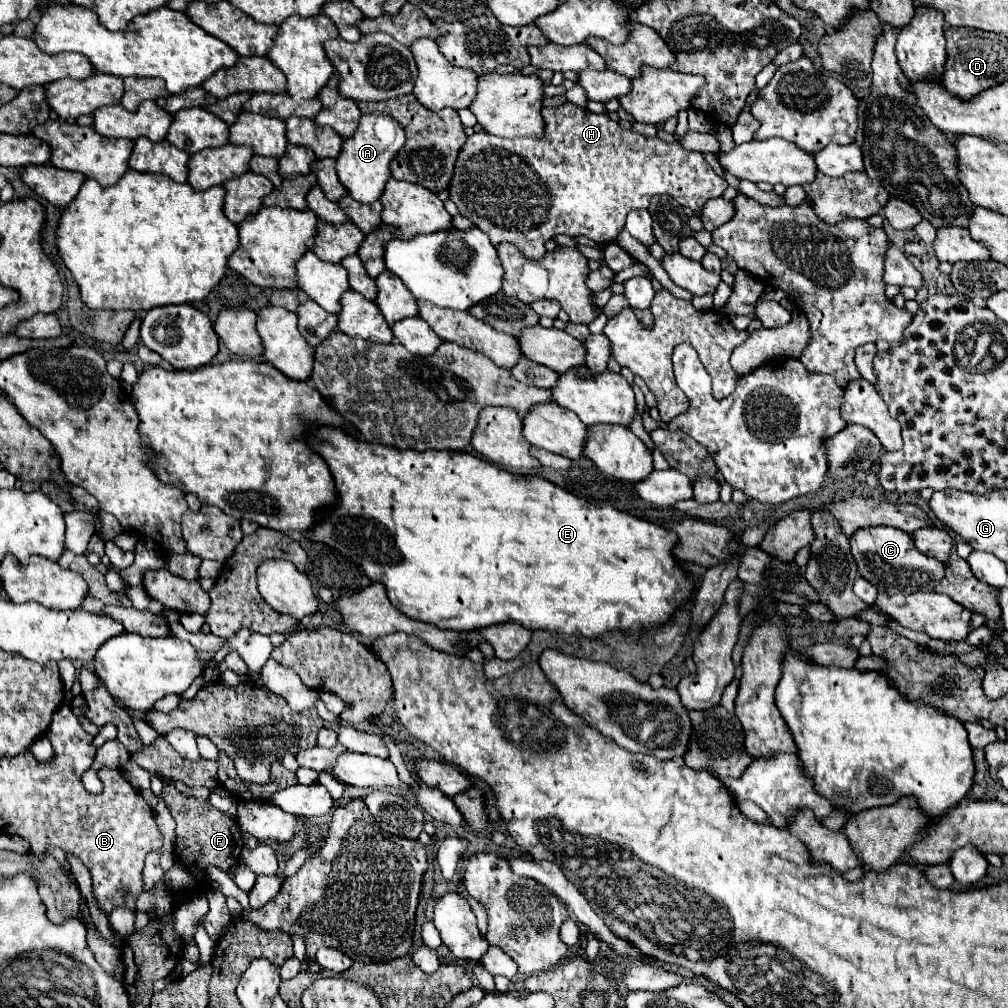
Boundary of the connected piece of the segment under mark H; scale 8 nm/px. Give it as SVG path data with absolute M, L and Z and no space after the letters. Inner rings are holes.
M564 102L562 106L556 106L556 108L542 108L542 116L544 116L544 136L542 138L496 138L492 134L486 134L486 132L478 132L478 134L472 134L464 148L460 150L460 156L456 160L456 168L454 168L454 176L450 180L450 186L448 186L448 194L450 194L450 200L456 204L458 212L466 218L470 218L470 222L480 228L484 234L488 234L488 238L492 240L492 244L500 244L500 242L512 242L516 244L526 258L532 258L532 260L540 260L544 254L546 254L546 248L544 248L544 242L548 238L552 238L554 234L568 234L568 236L578 236L578 234L584 234L588 236L590 240L598 242L598 244L610 244L616 240L618 232L624 228L624 220L628 216L630 210L638 210L638 208L648 208L650 204L650 198L656 196L656 194L668 194L672 198L676 198L678 204L682 206L688 206L692 208L694 212L702 210L702 206L710 200L710 198L718 198L722 196L722 192L728 188L728 182L724 178L720 178L712 166L704 160L704 156L700 152L686 152L684 148L680 148L678 142L662 142L658 136L654 138L646 138L642 134L638 134L636 130L624 130L618 122L614 122L608 114L594 114L590 110L584 110L572 102Z

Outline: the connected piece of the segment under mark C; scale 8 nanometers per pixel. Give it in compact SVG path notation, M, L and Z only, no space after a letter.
M870 526L860 528L850 536L852 556L858 564L858 572L864 580L876 586L878 592L884 594L910 594L910 592L930 592L934 590L936 582L944 576L944 564L936 558L928 558L920 554L912 546L910 534L892 528L892 526Z

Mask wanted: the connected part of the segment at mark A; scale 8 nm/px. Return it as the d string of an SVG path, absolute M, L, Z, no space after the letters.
M362 114L360 124L352 138L346 138L342 144L342 150L336 158L336 174L340 184L348 190L348 194L362 202L370 204L378 200L384 192L384 184L390 178L390 162L398 154L398 150L404 146L406 134L402 126L392 120L388 114Z

